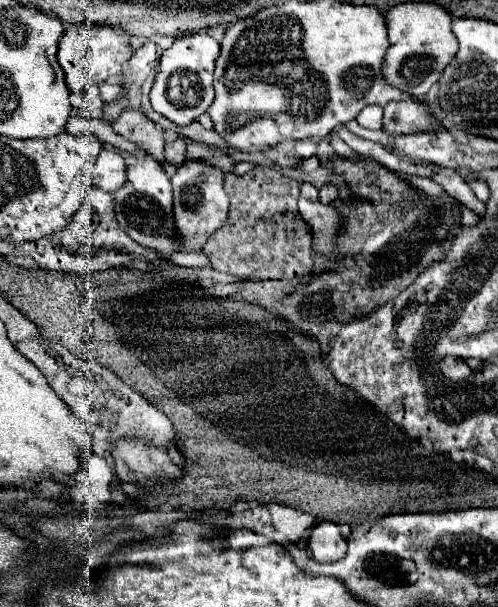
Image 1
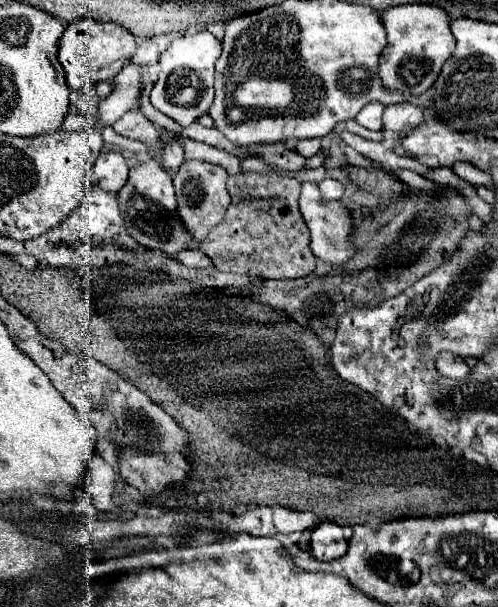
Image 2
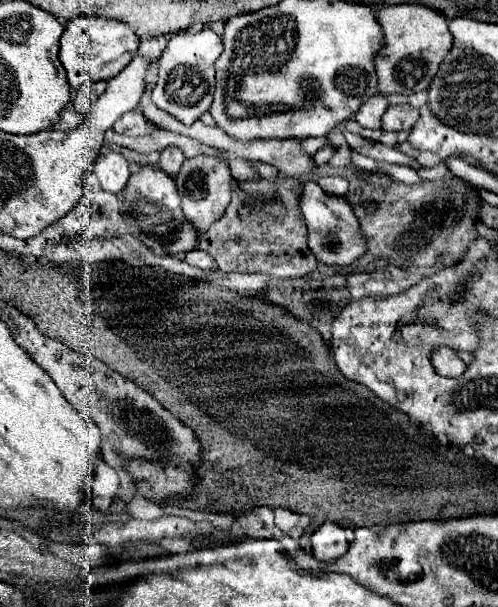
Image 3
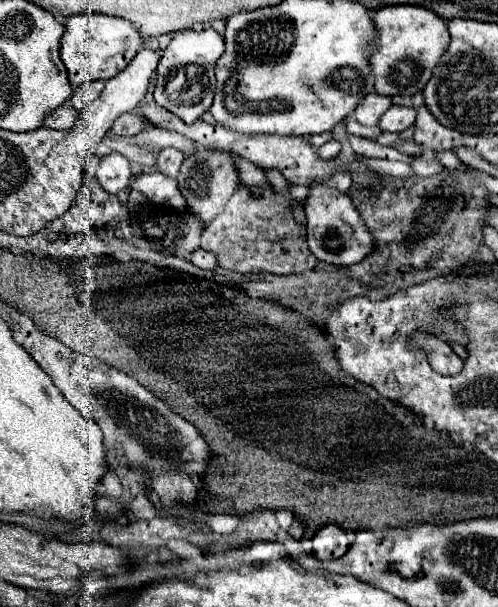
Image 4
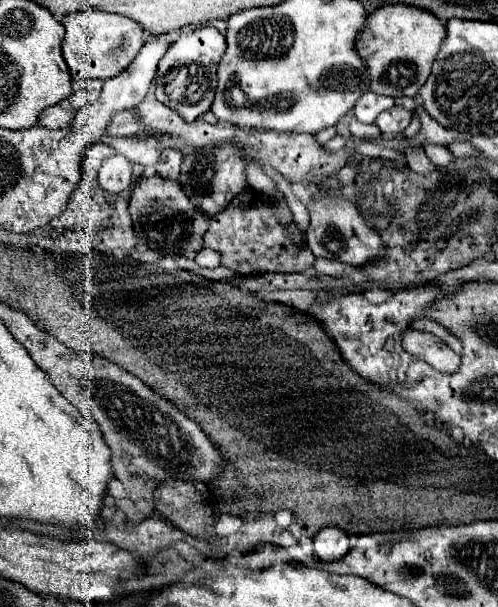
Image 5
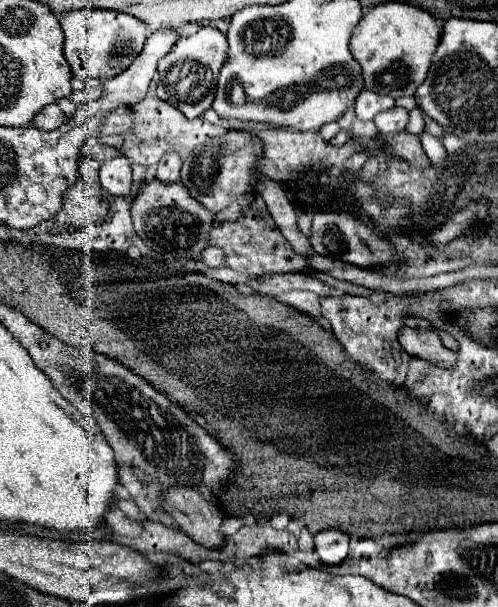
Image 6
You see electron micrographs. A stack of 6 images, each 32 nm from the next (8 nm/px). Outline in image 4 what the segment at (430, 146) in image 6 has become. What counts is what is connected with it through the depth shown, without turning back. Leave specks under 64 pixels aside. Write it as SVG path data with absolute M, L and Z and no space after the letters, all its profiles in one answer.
M436 152L438 162L448 171L459 171L462 163L453 152Z

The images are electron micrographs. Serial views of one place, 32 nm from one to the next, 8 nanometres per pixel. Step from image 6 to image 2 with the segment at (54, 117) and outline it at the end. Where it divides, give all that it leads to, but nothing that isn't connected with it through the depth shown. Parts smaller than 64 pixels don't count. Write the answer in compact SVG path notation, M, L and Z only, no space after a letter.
M74 110L68 112L68 116L64 116L64 122L62 122L62 130L68 130L68 132L74 132L74 130L82 130L84 126L88 124L88 120L80 114L76 114Z

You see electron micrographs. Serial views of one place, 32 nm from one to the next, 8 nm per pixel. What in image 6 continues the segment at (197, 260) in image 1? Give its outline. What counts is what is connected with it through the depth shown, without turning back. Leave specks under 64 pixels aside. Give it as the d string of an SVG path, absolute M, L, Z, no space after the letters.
M208 246L204 252L202 252L202 258L200 258L206 266L222 266L224 262L224 252L220 248L214 248L214 246Z

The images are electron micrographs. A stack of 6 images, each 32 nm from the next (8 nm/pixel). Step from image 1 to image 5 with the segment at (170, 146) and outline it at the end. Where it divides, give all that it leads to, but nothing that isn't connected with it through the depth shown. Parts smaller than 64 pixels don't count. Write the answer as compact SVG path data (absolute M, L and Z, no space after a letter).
M166 148L156 164L156 174L166 180L178 180L180 164L182 164L182 154L174 148Z

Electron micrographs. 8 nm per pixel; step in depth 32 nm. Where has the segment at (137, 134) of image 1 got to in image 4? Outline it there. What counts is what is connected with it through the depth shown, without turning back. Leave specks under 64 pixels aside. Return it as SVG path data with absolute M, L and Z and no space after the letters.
M124 112L114 120L110 132L116 134L116 136L136 136L144 128L148 128L148 126L136 112Z

